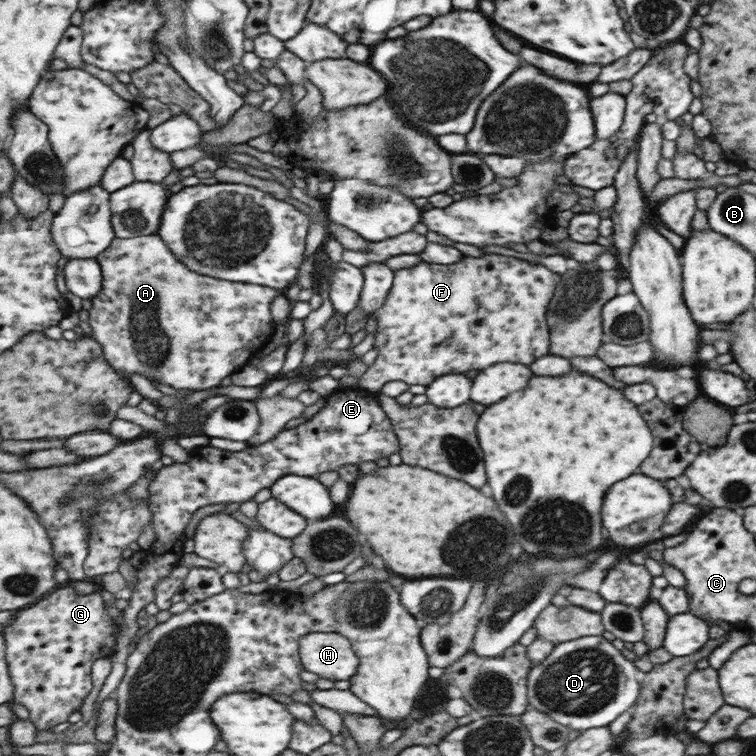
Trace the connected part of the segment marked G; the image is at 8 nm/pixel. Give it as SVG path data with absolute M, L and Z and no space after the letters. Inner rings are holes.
M68 584L57 588L43 602L27 607L27 610L22 609L14 621L6 623L5 627L3 634L6 637L6 659L15 683L14 701L26 707L30 720L39 730L49 730L51 726L67 722L69 716L83 706L83 700L95 688L91 674L93 664L99 658L114 654L119 634L119 626L109 614L101 594L79 594Z

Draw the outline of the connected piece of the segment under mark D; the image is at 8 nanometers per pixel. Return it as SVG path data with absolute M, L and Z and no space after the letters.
M599 635L554 645L547 658L531 666L531 682L527 682L526 689L531 690L529 708L542 712L569 729L584 731L608 726L619 714L623 714L635 702L639 694L639 682L635 680L635 666L617 652L613 643Z

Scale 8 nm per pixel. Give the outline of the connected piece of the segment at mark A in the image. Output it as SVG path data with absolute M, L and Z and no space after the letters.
M157 232L151 236L141 236L135 238L115 238L114 244L101 253L96 258L102 266L103 273L103 290L93 298L93 308L89 311L89 324L92 327L92 337L101 343L107 361L126 377L138 373L147 378L149 381L157 381L159 383L168 385L173 389L202 391L210 388L217 388L219 384L227 378L236 374L237 370L243 369L248 365L247 360L259 352L261 348L267 345L267 338L273 334L273 322L271 322L271 315L269 304L271 298L279 296L281 291L279 289L268 286L255 286L255 284L245 282L233 282L222 278L211 278L211 276L203 276L194 270L191 270L186 263L178 258L178 255L171 250L171 247L165 244L163 237Z

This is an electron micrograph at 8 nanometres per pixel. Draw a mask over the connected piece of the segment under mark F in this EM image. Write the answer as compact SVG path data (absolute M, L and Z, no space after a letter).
M484 252L484 254L476 258L463 256L461 260L446 265L431 265L430 263L419 261L414 266L395 271L393 284L391 285L390 292L387 293L386 300L378 309L375 309L375 312L369 314L375 319L376 331L373 333L373 347L377 350L377 355L375 360L373 360L373 364L368 367L361 377L357 378L356 387L371 393L379 393L383 384L393 380L399 380L408 386L421 385L427 387L435 378L442 377L445 374L459 374L468 370L481 370L481 368L487 368L487 366L497 364L497 362L523 362L523 364L531 364L535 358L545 356L547 350L549 350L545 313L559 278L560 274L553 274L551 270L547 270L541 264L529 264L528 261L523 259L519 260L511 256L488 252Z

